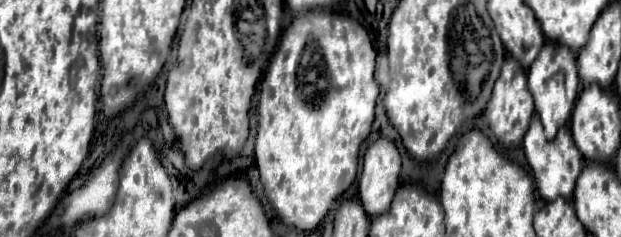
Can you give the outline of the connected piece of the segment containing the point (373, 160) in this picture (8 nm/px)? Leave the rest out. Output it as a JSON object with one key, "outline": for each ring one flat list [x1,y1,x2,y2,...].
{"outline":[[376,140,368,146,362,164,362,176,358,182,358,196,368,210,368,216,380,216,388,210,394,192,400,186,400,154,394,142]]}

